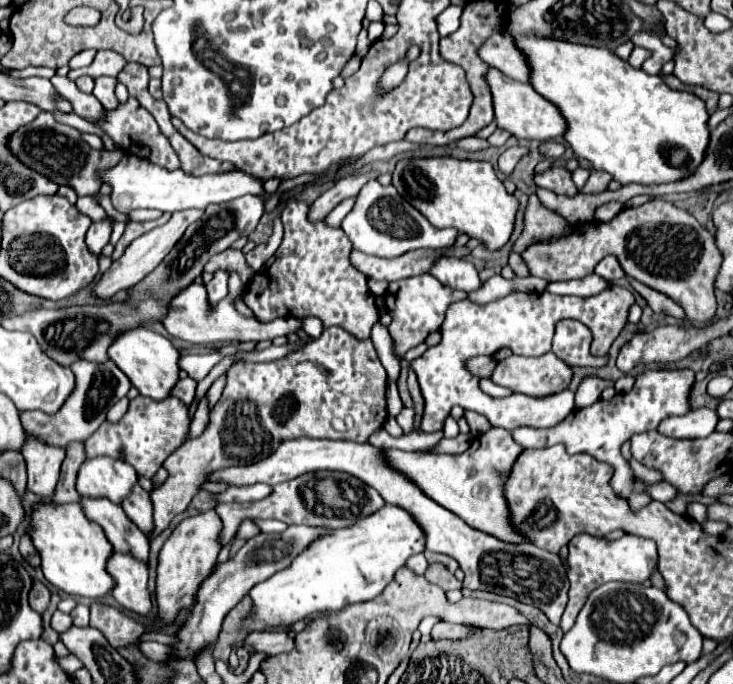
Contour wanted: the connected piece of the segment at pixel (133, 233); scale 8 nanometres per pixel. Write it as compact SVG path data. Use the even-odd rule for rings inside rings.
M163 214L161 218L157 218L157 220L153 220L153 222L129 222L129 224L127 224L127 230L125 230L125 234L121 236L121 240L117 242L115 252L113 252L111 258L113 258L113 260L119 260L121 254L125 252L125 248L127 248L135 238L139 238L141 234L153 230L157 224L165 224L167 220L169 220L169 214Z

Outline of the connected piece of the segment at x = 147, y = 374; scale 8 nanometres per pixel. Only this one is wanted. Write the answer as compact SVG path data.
M147 328L129 330L127 334L123 334L123 338L115 340L115 344L109 348L109 356L125 372L125 376L139 390L141 396L149 396L153 400L165 400L179 380L179 370L181 370L179 352L165 336L151 332Z

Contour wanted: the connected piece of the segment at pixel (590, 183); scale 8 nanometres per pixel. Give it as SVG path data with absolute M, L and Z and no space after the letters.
M593 170L591 176L589 176L589 180L587 180L587 184L583 186L581 192L591 192L591 194L593 194L593 192L607 190L609 180L611 180L611 176L609 176L607 172L597 172L597 170Z

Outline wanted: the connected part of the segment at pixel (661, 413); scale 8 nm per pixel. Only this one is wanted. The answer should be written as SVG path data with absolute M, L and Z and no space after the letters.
M647 370L637 378L639 382L629 394L615 394L611 400L597 400L587 408L575 408L565 420L551 428L517 426L515 430L511 430L511 436L523 448L545 448L553 444L563 444L567 448L567 454L587 452L593 458L611 464L615 470L611 486L619 496L627 498L631 494L633 472L629 470L627 460L621 456L621 444L629 440L635 432L657 430L659 422L667 416L679 416L689 412L687 396L691 384L695 382L691 370Z

